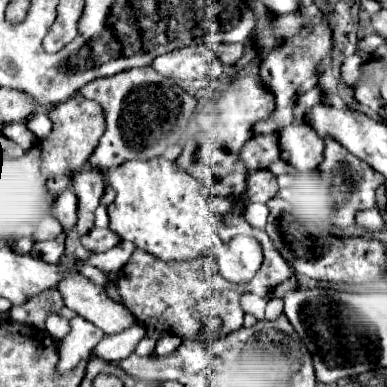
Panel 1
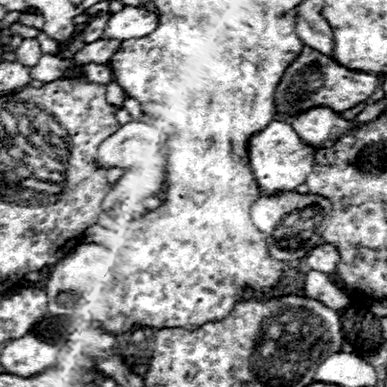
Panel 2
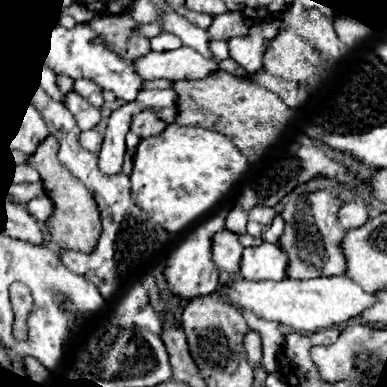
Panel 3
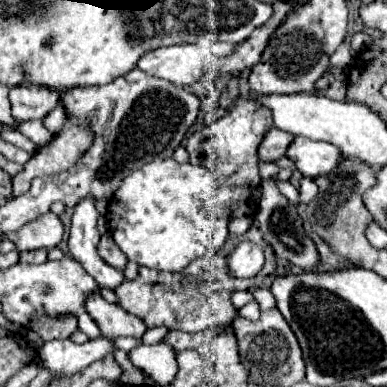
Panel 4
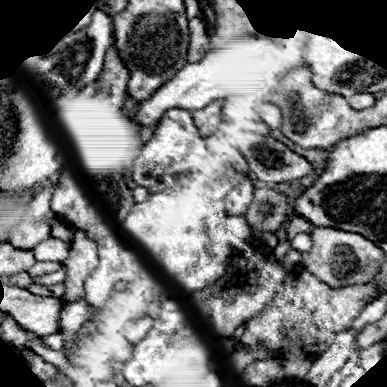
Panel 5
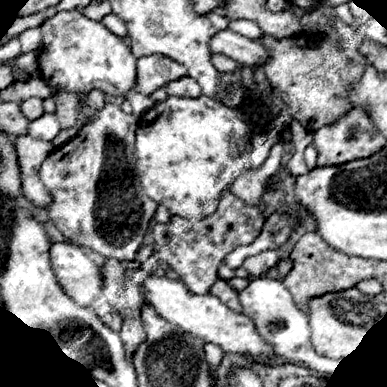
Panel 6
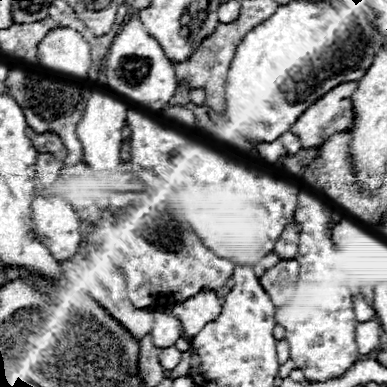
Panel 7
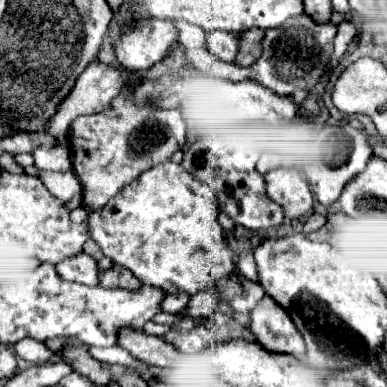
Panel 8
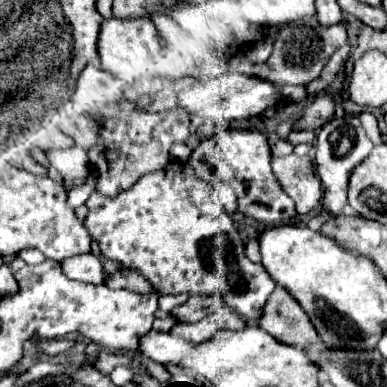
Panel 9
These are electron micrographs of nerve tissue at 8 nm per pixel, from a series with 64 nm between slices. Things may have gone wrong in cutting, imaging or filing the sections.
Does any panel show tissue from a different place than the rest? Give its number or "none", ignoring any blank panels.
2

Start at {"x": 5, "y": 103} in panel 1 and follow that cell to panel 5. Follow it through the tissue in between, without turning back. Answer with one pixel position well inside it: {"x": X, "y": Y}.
{"x": 34, "y": 227}

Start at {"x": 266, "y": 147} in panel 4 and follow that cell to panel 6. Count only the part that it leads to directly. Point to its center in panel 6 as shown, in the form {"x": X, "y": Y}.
{"x": 223, "y": 290}

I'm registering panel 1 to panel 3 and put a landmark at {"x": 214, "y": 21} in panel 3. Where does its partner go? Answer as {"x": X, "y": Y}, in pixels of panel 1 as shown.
{"x": 120, "y": 369}

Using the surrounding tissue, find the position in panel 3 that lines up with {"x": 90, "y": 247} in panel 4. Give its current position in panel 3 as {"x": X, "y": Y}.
{"x": 131, "y": 115}

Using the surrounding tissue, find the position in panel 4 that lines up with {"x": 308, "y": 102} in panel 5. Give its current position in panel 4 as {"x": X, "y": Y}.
{"x": 344, "y": 206}

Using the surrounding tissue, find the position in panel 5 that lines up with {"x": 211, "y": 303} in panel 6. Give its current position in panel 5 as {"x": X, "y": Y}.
{"x": 194, "y": 103}

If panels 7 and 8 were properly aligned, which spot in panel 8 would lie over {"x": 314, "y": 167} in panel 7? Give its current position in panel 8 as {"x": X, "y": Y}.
{"x": 227, "y": 319}

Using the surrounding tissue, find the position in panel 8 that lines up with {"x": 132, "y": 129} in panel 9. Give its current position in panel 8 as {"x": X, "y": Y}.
{"x": 124, "y": 135}

